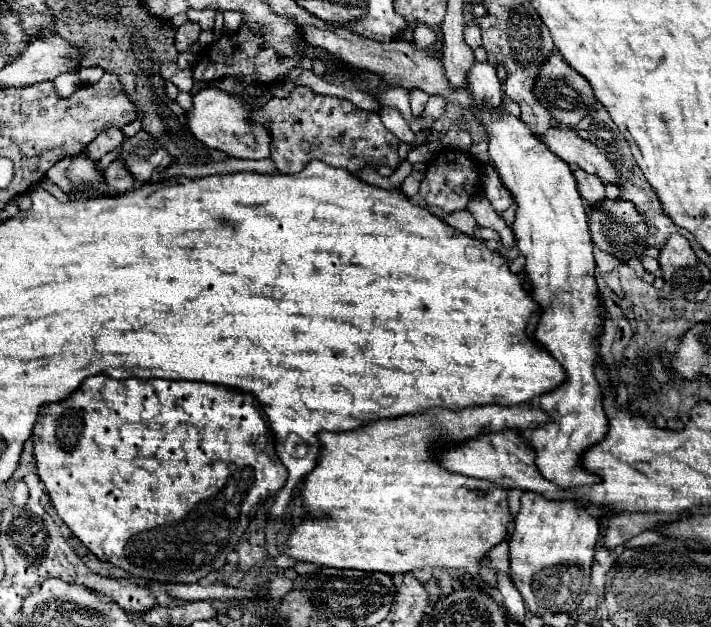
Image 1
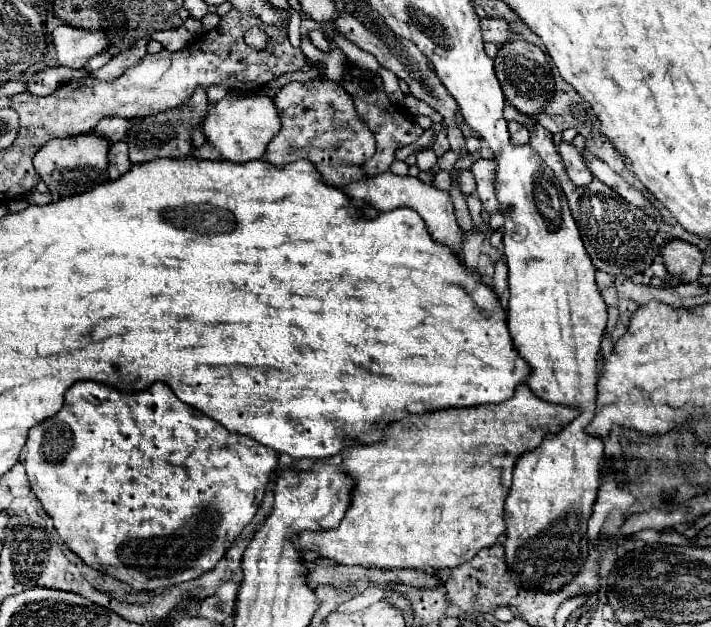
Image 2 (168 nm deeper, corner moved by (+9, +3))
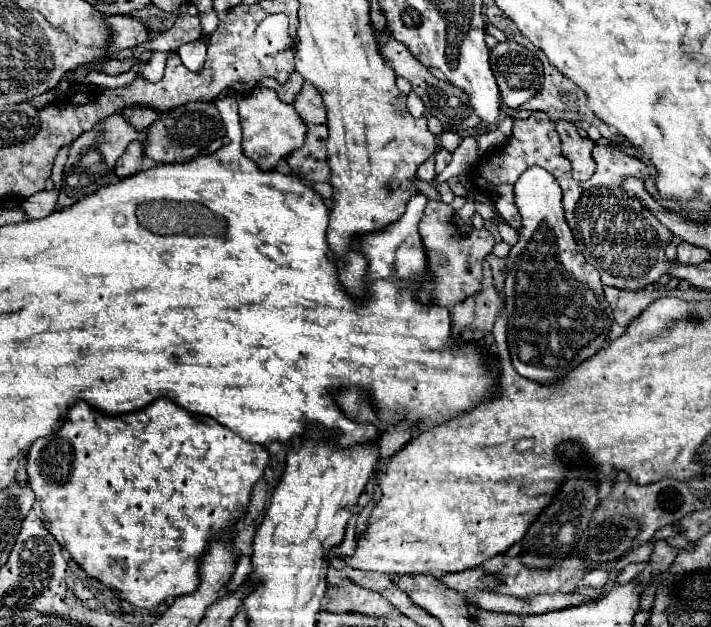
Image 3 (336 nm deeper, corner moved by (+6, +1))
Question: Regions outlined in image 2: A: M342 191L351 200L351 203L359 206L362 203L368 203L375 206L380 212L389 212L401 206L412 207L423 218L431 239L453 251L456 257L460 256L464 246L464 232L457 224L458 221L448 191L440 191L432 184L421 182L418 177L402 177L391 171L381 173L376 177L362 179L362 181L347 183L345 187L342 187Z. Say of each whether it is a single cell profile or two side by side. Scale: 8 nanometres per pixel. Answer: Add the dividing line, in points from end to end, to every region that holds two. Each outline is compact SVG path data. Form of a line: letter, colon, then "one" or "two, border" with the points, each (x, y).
A: one

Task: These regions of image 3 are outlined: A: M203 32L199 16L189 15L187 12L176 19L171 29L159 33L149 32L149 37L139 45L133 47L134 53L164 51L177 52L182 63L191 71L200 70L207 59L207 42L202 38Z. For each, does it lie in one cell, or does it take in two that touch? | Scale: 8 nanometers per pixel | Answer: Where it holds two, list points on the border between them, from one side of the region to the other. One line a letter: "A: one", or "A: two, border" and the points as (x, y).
A: two, border (201, 38), (185, 42), (177, 49), (177, 52)

